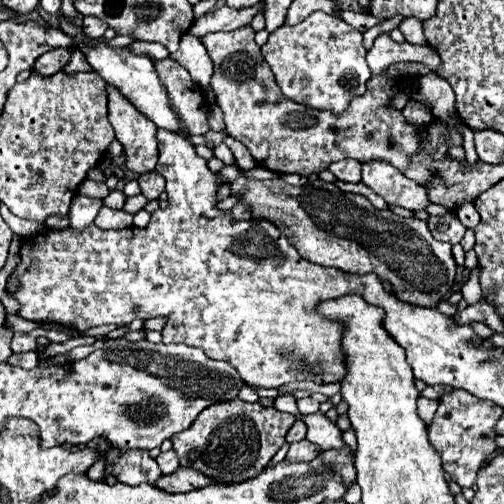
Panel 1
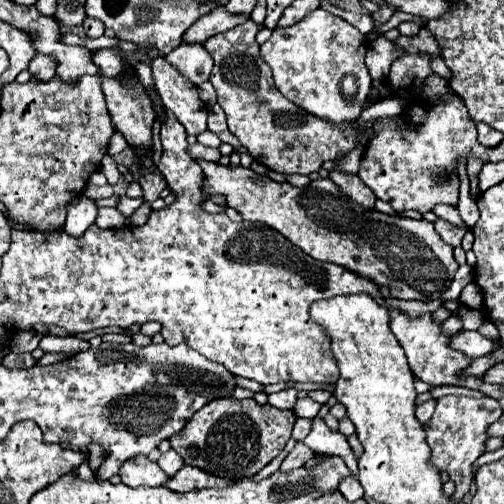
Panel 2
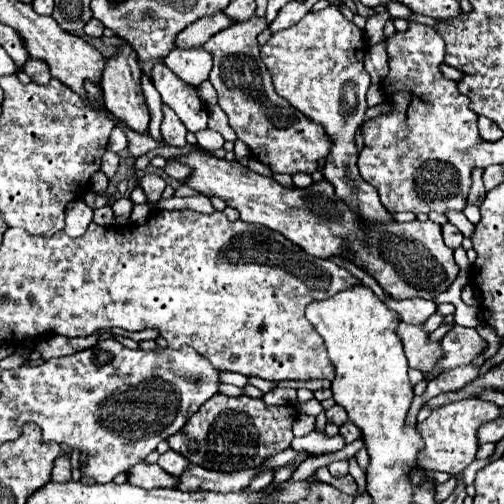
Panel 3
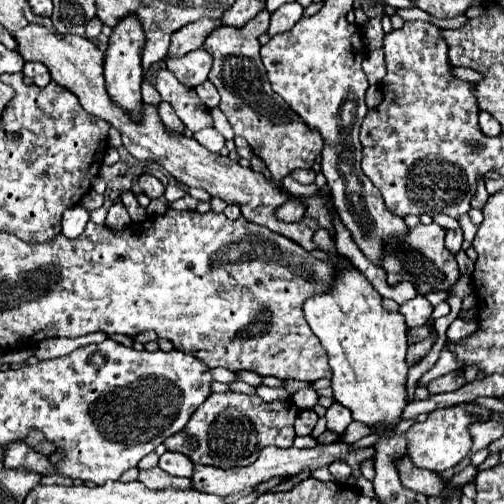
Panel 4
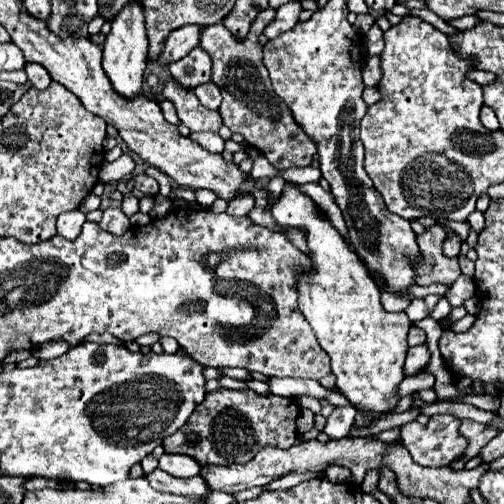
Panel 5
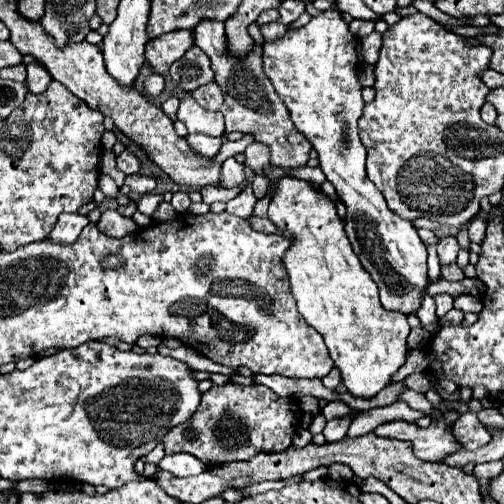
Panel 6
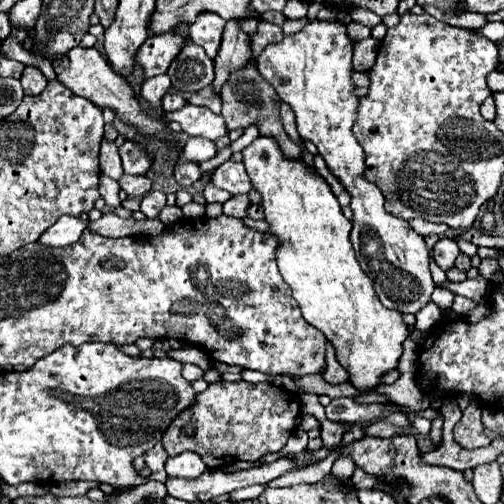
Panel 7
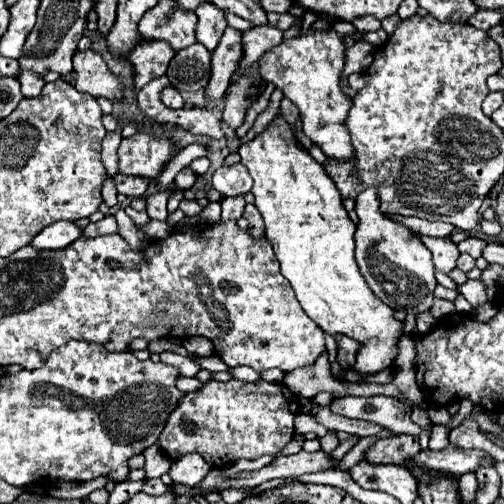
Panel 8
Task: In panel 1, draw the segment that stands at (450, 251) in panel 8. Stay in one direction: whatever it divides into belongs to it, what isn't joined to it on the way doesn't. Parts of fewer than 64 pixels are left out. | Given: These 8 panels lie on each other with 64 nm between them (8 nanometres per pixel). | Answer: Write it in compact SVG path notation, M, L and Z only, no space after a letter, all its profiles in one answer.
M454 214L430 216L428 228L430 228L432 236L436 236L436 240L442 240L448 244L458 244L466 232L464 224Z

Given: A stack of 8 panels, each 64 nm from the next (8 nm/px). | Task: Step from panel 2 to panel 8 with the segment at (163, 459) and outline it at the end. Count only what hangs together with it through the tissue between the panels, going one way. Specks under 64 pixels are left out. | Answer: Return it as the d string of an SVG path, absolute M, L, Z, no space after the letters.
M186 454L180 456L176 462L172 462L170 468L170 478L174 484L184 484L184 486L196 486L204 476L210 472L210 464L198 456L198 454Z

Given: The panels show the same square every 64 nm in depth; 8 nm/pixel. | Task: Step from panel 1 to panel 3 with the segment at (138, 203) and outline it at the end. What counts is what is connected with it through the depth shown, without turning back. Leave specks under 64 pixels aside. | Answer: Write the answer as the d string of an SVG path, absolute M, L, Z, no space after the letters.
M118 198L118 200L114 200L112 210L114 210L114 224L116 224L116 226L124 226L124 224L128 224L132 206L134 206L134 204L132 204L130 198Z

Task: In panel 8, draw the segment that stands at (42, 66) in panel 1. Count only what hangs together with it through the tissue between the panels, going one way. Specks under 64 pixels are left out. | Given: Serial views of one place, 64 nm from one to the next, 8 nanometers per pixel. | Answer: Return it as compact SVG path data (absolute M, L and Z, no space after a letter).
M22 72L18 76L18 80L20 80L20 86L22 86L22 96L24 98L36 98L44 88L44 80L40 76L32 74L32 72Z

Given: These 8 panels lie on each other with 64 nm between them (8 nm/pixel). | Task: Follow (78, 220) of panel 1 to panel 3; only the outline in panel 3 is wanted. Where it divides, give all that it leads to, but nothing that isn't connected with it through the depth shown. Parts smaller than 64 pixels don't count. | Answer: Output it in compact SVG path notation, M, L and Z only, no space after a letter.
M76 200L72 204L68 204L68 212L66 212L66 228L64 232L70 238L78 238L86 232L88 224L92 222L92 208L88 208L82 200Z

